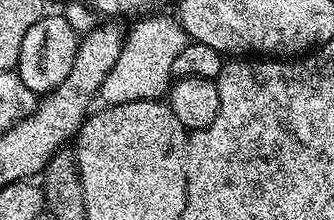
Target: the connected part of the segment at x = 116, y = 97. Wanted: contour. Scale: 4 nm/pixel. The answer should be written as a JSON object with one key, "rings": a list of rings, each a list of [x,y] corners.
{"rings":[[[139,18],[131,31],[125,32],[120,57],[116,57],[116,65],[108,73],[100,92],[103,104],[127,103],[141,99],[162,99],[170,90],[172,82],[172,61],[176,61],[176,53],[184,49],[188,36],[181,23],[170,19]]]}

